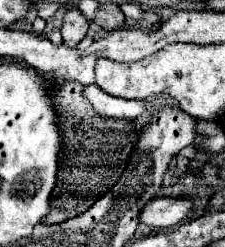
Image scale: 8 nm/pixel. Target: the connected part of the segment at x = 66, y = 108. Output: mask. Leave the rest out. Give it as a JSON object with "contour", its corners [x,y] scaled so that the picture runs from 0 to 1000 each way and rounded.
{"contour":[[[204,304],[213,320],[231,320],[231,336],[267,336],[284,344],[284,377],[267,377],[258,393],[258,457],[267,474],[284,474],[276,490],[276,530],[284,547],[284,619],[293,636],[267,636],[267,692],[258,692],[258,733],[240,757],[240,789],[222,814],[222,862],[196,879],[204,911],[240,911],[240,903],[284,903],[356,862],[373,862],[382,846],[409,838],[409,822],[427,806],[444,806],[489,749],[516,741],[516,725],[542,709],[569,628],[596,603],[596,571],[613,555],[613,530],[596,522],[596,506],[578,490],[507,490],[507,482],[462,482],[444,466],[427,466],[418,449],[400,449],[400,425],[382,417],[382,401],[364,393],[364,344],[338,328],[276,328],[276,320],[240,320],[222,304]]]}

